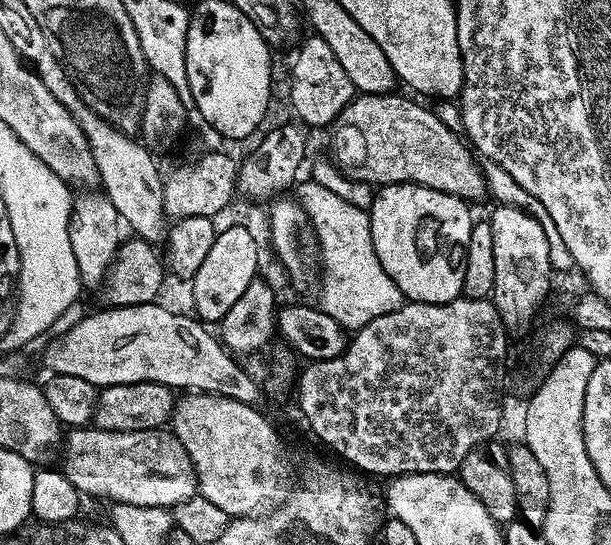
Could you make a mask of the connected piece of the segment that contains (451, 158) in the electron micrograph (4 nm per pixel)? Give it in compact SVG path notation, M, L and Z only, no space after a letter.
M393 93L358 95L343 115L339 115L329 137L331 157L338 169L348 178L372 187L422 185L460 197L466 203L486 199L483 165L474 150L449 130L432 108L424 109L397 96Z

